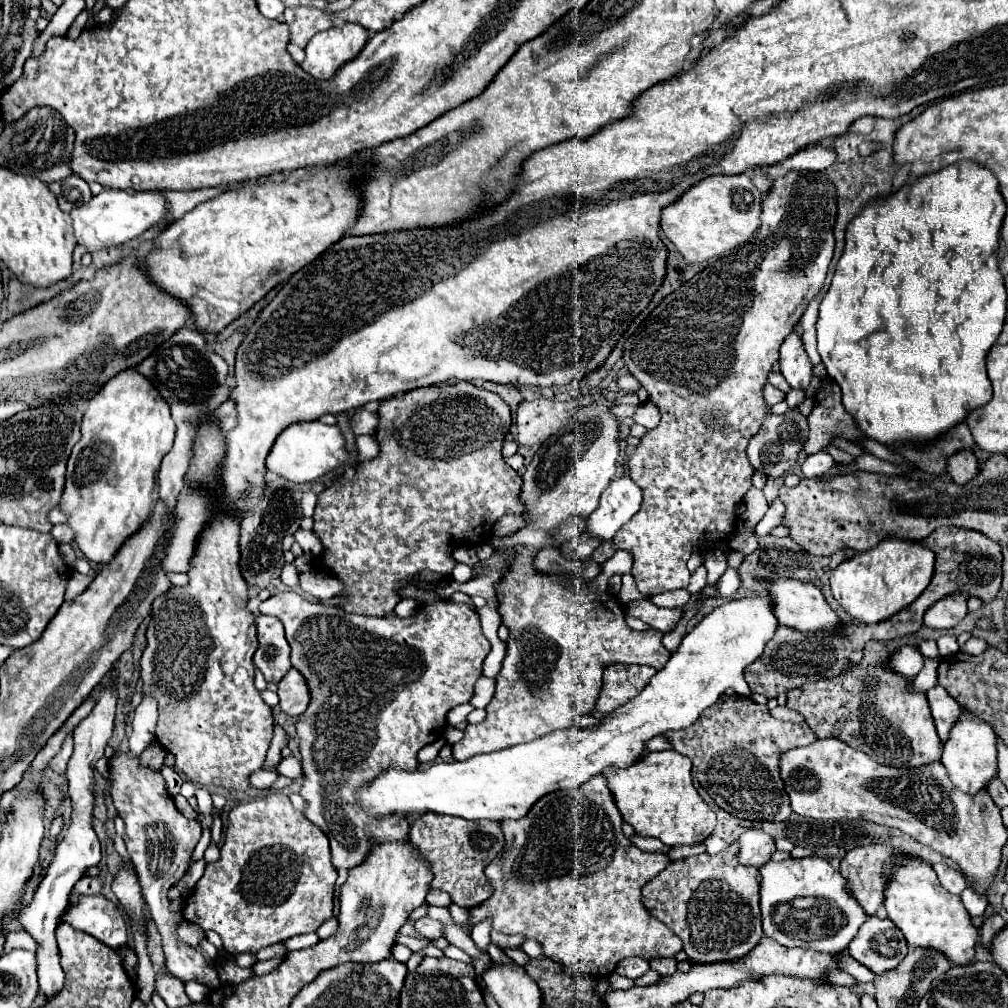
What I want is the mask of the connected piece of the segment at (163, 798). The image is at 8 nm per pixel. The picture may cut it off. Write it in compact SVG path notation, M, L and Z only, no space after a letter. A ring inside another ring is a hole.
M130 751L114 753L112 759L108 759L108 771L112 779L108 787L110 799L124 821L124 843L140 877L140 885L152 919L162 935L166 969L180 981L198 981L216 987L218 977L212 967L208 967L204 955L198 949L186 945L184 941L178 941L176 929L184 918L181 912L170 911L170 901L166 897L168 889L186 873L192 859L192 851L202 835L202 825L194 819L186 819L176 809L174 799L166 791L166 781L162 773L144 767L140 763L140 757L132 755Z

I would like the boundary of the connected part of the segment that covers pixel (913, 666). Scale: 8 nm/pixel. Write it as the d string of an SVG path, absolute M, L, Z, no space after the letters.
M904 645L900 647L894 655L892 655L892 661L890 661L890 667L898 673L902 673L904 677L908 679L914 679L918 675L918 671L922 669L922 655L916 647L910 647L910 645Z

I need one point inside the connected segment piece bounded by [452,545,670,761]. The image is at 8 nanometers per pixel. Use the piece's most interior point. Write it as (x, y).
(561, 638)

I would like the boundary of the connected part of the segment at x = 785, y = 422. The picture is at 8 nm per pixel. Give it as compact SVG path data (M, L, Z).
M788 409L784 415L768 415L758 431L758 435L748 445L748 457L754 469L764 471L770 479L782 477L798 461L802 445L808 437L808 419L798 413L798 409Z

